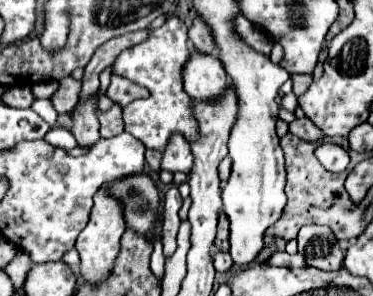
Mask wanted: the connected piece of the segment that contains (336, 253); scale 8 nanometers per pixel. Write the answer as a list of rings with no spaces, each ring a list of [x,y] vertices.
[[[301,226],[297,234],[299,254],[305,258],[307,266],[317,270],[339,270],[343,266],[343,252],[327,226]]]

